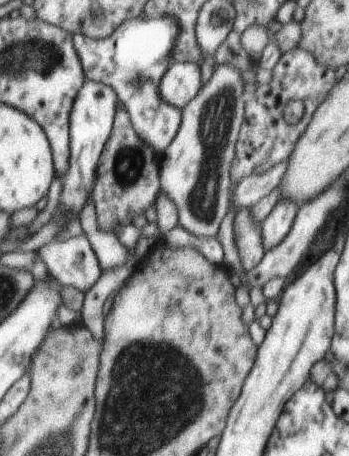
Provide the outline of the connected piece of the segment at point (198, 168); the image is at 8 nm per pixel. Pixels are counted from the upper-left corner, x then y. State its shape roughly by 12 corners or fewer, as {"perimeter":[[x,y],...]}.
{"perimeter":[[214,65],[160,152],[177,224],[216,236],[242,128],[240,69]]}

